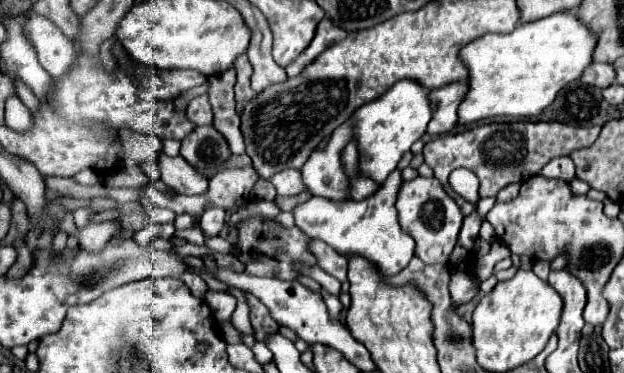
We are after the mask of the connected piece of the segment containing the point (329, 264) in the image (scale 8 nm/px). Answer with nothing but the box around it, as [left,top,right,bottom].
[310,240,346,282]

